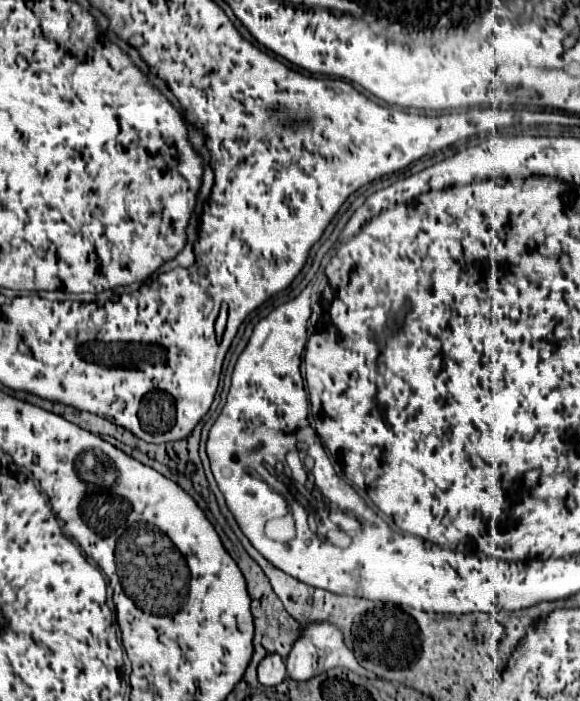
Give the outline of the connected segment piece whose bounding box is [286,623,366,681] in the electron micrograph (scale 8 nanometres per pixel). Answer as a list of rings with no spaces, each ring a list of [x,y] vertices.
[[[314,623],[314,625],[306,625],[302,631],[302,637],[294,643],[294,649],[290,651],[290,657],[286,659],[286,667],[288,667],[288,677],[294,681],[308,681],[312,677],[316,677],[318,673],[332,669],[332,667],[346,667],[346,669],[354,669],[356,673],[366,673],[354,653],[346,647],[346,643],[342,641],[342,633],[338,633],[338,629],[330,623]]]

